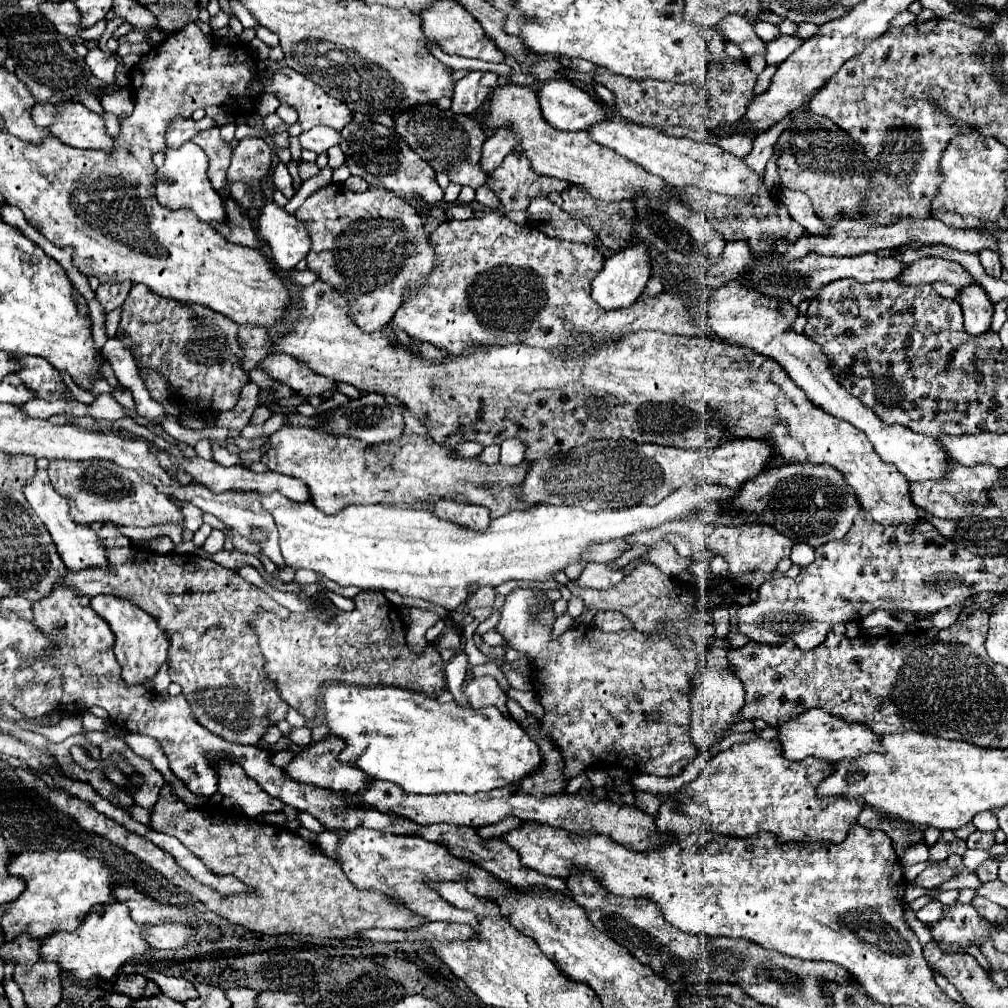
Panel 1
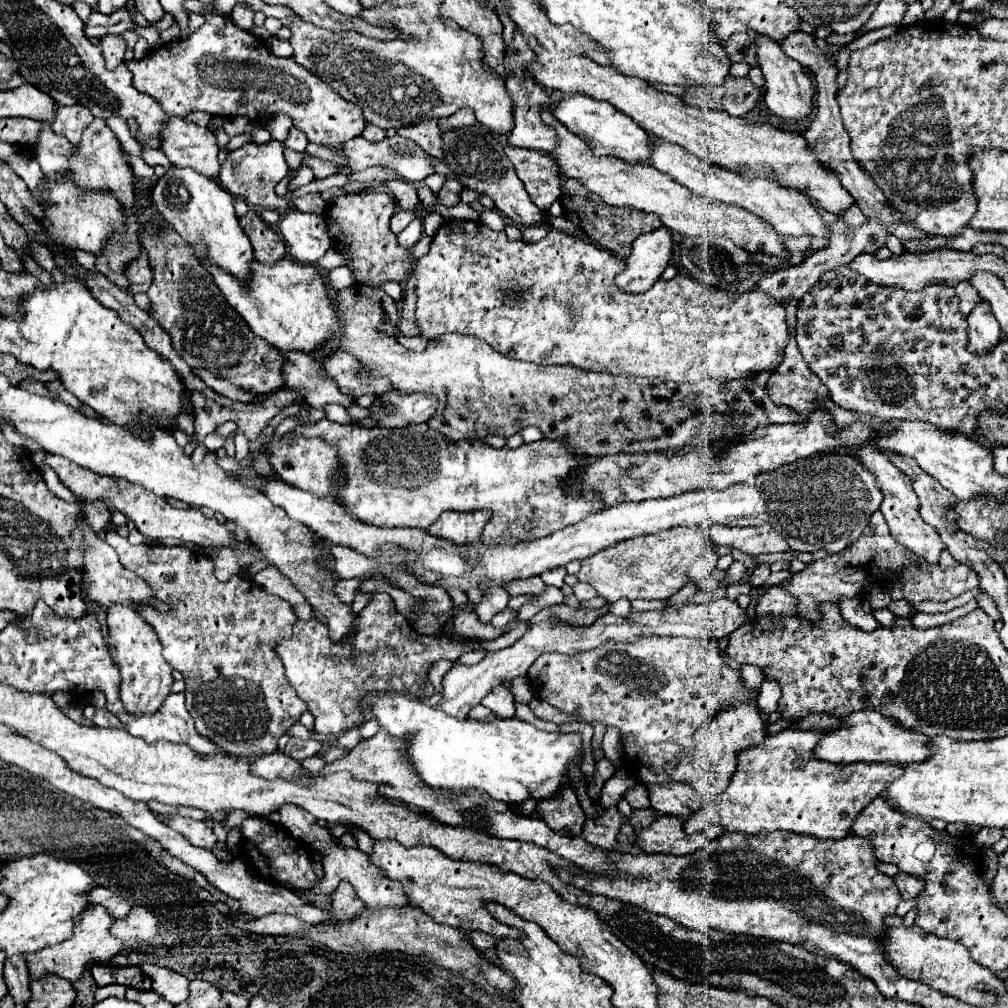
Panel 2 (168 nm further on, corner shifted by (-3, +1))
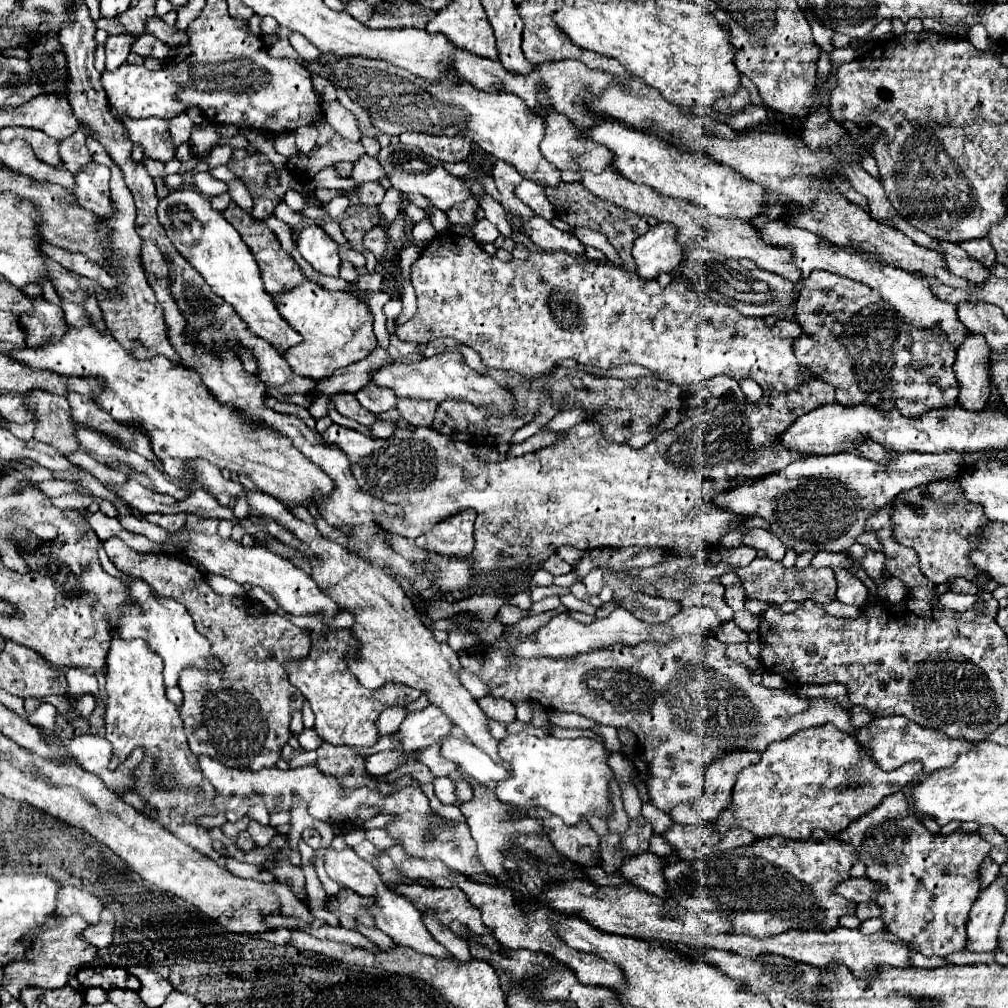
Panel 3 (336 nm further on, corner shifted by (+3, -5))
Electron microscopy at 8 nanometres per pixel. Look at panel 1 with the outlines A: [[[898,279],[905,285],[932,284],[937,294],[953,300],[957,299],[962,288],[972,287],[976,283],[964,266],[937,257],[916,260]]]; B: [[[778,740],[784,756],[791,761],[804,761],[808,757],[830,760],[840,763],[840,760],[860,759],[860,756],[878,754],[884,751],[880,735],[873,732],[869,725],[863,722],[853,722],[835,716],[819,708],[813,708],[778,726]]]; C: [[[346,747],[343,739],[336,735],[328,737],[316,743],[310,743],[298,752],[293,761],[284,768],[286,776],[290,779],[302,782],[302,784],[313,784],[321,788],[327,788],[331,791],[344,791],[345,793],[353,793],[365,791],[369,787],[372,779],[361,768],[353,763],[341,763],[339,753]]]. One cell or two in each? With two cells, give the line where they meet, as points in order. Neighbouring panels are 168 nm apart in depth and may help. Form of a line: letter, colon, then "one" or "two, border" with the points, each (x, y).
A: two, border (931, 283), (945, 281), (960, 290)
B: one
C: one

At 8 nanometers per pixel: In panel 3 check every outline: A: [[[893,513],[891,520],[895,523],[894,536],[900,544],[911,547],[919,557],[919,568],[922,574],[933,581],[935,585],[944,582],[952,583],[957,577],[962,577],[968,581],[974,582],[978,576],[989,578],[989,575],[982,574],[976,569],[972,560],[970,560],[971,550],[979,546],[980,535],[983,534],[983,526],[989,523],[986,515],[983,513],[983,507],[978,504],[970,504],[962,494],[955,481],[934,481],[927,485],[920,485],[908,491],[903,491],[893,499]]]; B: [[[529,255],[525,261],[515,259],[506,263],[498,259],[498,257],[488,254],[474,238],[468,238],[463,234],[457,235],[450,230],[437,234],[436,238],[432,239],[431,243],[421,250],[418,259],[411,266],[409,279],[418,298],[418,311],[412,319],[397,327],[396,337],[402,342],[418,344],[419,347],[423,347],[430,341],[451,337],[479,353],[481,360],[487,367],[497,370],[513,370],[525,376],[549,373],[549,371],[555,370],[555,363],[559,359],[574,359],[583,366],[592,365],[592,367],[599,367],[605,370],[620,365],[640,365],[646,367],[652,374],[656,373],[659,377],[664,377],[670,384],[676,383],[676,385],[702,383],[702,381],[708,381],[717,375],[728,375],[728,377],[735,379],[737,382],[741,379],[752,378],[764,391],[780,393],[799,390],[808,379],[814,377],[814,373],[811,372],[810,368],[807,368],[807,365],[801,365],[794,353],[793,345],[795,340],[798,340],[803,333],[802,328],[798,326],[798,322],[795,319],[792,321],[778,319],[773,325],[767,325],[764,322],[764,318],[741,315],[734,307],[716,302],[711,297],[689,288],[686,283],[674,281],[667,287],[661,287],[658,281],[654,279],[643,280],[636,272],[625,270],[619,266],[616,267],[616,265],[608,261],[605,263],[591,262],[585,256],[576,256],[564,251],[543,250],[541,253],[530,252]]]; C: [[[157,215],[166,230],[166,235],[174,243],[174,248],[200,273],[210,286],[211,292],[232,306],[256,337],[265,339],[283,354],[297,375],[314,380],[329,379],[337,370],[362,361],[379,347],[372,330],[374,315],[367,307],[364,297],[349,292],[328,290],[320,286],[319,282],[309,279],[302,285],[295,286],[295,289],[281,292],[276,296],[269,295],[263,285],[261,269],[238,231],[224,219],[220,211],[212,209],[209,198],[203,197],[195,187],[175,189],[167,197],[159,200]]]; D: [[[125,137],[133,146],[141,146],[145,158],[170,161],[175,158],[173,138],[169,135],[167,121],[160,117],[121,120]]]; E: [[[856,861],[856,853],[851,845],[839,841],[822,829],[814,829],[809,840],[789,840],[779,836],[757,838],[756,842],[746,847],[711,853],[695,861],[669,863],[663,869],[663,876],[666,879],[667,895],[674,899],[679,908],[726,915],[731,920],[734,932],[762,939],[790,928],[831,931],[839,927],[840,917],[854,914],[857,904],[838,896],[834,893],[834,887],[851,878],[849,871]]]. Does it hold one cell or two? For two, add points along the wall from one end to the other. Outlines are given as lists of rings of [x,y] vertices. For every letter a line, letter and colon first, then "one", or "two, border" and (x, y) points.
A: one
B: one
C: two, border (273, 296), (275, 307), (281, 316), (302, 338), (300, 342), (288, 348), (283, 354)
D: one
E: one

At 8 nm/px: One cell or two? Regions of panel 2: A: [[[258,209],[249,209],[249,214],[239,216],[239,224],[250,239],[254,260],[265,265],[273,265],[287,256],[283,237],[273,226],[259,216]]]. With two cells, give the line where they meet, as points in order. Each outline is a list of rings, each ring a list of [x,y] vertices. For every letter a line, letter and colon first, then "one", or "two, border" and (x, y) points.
A: one

